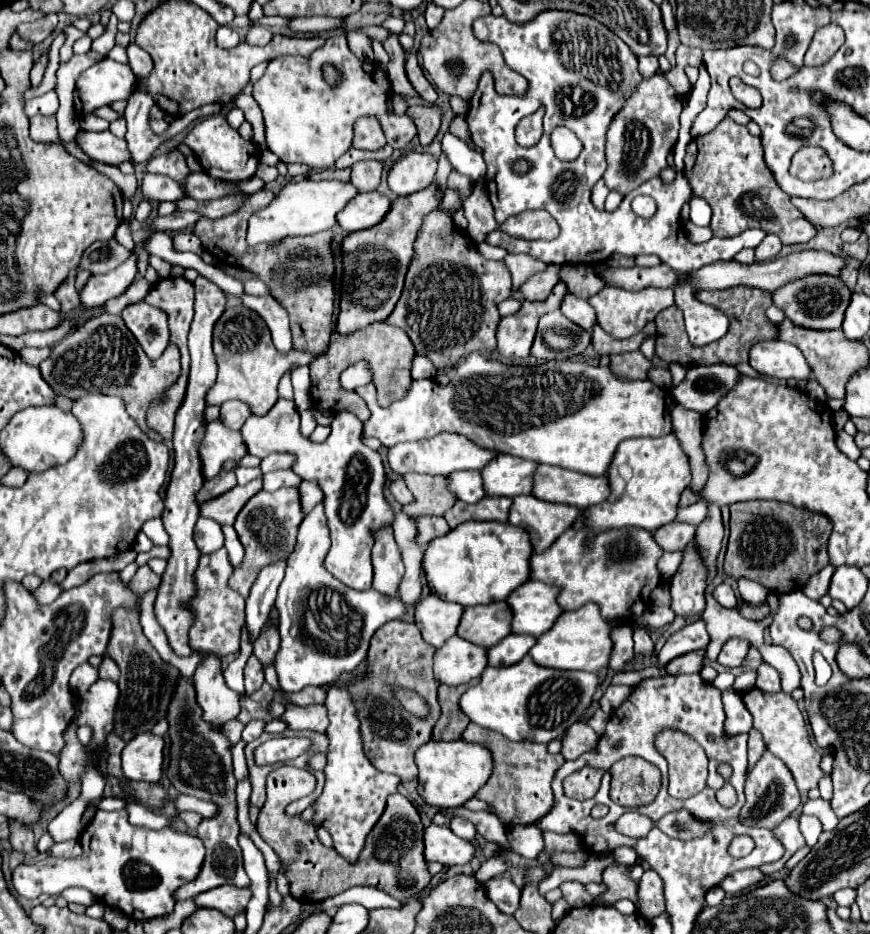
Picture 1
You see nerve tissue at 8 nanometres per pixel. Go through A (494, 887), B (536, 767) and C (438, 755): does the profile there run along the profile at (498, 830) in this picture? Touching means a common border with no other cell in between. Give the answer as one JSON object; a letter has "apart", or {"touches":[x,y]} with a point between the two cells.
{"A":"apart","B":{"touches":[498,816]},"C":{"touches":[453,807]}}

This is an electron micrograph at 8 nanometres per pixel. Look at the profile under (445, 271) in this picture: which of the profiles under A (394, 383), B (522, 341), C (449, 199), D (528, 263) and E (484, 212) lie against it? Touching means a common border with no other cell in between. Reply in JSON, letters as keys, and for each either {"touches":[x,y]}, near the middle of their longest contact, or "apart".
{"A":{"touches":[404,332]},"B":{"touches":[496,331]},"C":{"touches":[447,211]},"D":{"touches":[509,275]},"E":{"touches":[470,237]}}

